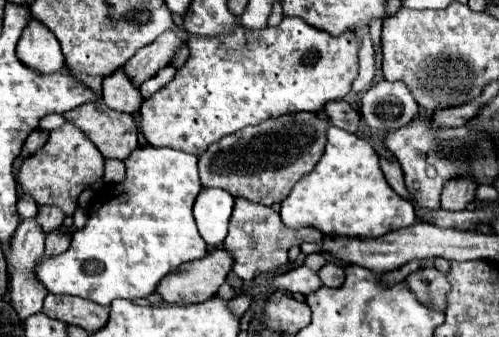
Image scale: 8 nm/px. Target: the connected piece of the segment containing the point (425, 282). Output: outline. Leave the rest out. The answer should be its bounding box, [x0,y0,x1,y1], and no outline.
[405,268,451,310]

